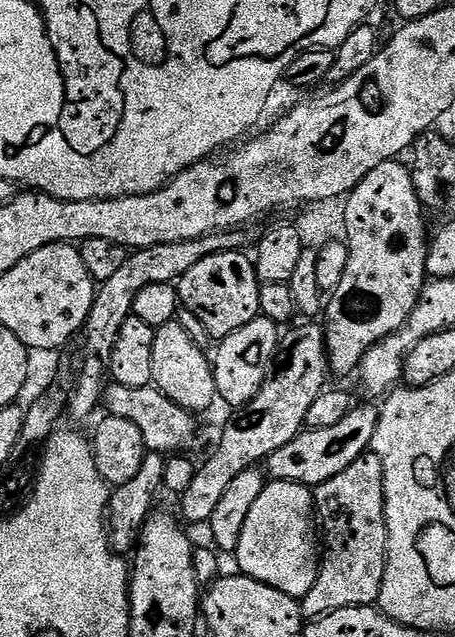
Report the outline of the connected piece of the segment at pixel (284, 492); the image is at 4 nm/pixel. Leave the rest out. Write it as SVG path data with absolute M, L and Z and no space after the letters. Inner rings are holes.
M270 480L265 486L263 495L251 506L247 515L247 523L243 523L243 535L239 535L239 547L235 560L242 574L267 587L275 587L275 591L283 591L283 595L305 597L311 587L315 587L315 579L319 572L319 533L315 528L315 510L313 507L314 490L299 482Z

